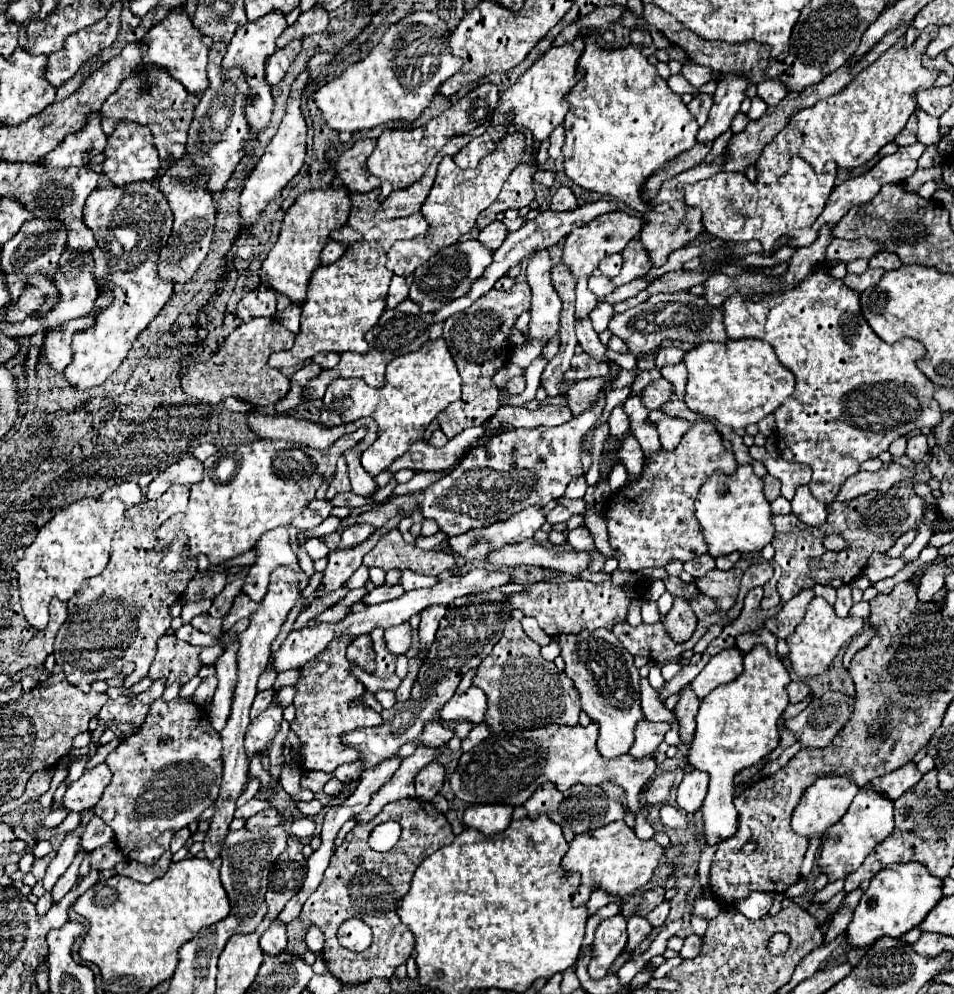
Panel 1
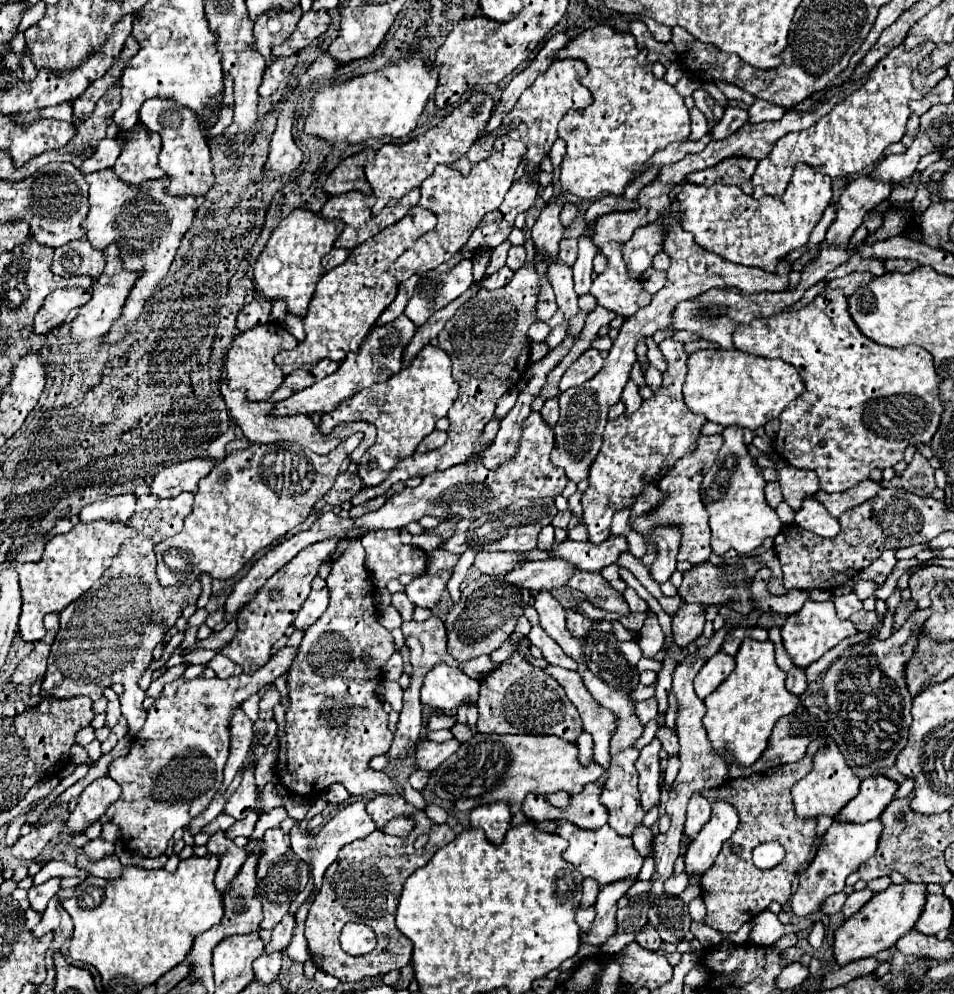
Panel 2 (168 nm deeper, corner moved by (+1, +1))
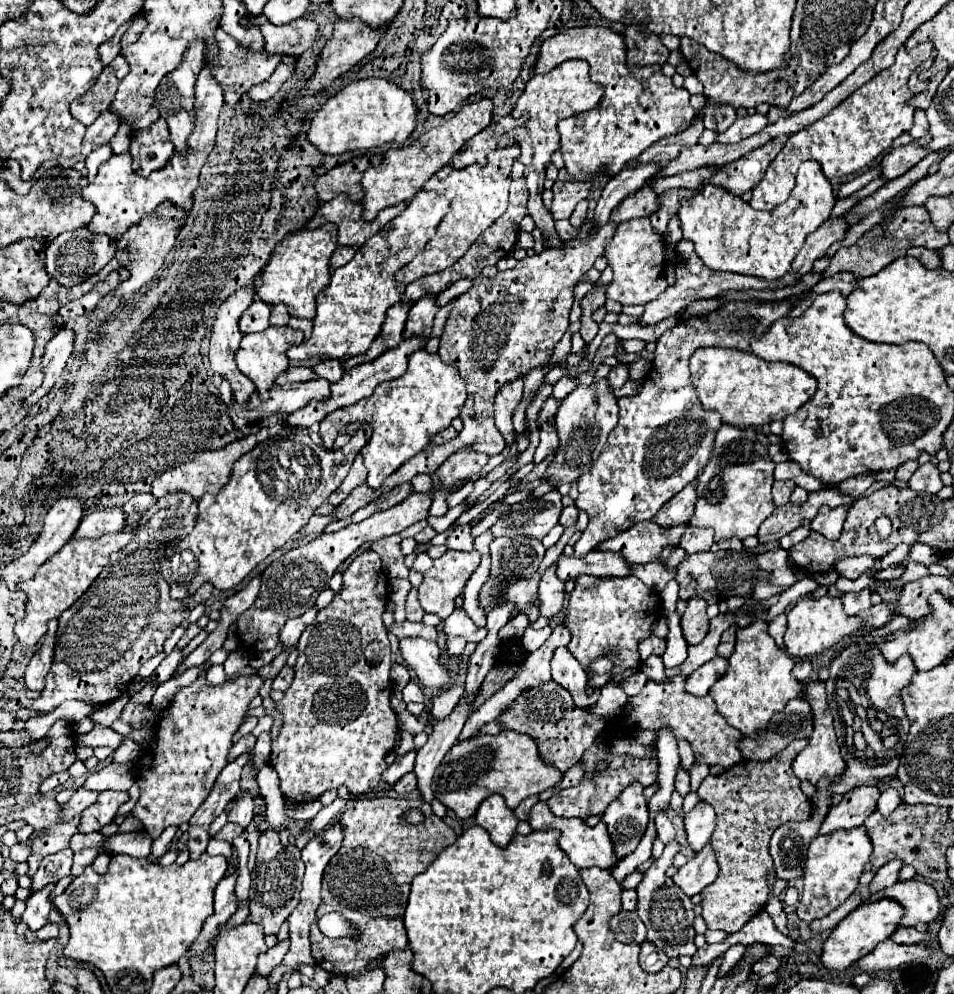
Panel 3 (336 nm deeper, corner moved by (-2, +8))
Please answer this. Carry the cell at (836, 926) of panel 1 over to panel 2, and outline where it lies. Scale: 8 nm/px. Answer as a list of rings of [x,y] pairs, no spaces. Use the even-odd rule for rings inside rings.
[[[862,889],[862,891],[854,891],[852,895],[848,895],[844,907],[842,907],[842,913],[844,913],[844,919],[852,917],[864,903],[868,903],[868,899],[874,895],[874,891],[868,891],[868,889]]]

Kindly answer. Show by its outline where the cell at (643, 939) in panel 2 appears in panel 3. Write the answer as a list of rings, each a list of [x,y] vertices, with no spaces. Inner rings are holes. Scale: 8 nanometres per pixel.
[[[643,942],[641,954],[639,954],[639,964],[645,972],[655,974],[655,972],[661,972],[667,966],[667,956],[663,952],[657,952],[657,948],[651,946],[649,942]]]

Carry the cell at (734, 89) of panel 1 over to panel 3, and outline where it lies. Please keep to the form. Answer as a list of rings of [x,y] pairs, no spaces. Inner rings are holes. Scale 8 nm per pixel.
[[[639,164],[637,168],[633,170],[623,170],[619,172],[617,176],[613,176],[607,186],[603,188],[601,192],[601,198],[597,202],[597,208],[595,208],[595,216],[593,216],[593,222],[597,224],[603,224],[609,220],[613,208],[617,208],[617,204],[621,204],[621,200],[633,192],[637,192],[641,186],[645,186],[647,182],[647,176],[655,174],[655,164]]]

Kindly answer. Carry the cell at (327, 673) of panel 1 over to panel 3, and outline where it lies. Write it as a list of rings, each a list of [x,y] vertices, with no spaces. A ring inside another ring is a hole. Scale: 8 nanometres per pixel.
[[[365,550],[361,554],[355,556],[355,560],[351,562],[351,566],[343,572],[343,590],[339,594],[335,594],[333,602],[321,610],[315,618],[315,622],[311,626],[305,628],[305,632],[301,634],[299,638],[299,644],[297,644],[297,650],[299,650],[299,658],[297,658],[297,664],[295,664],[295,682],[287,688],[285,692],[285,698],[275,702],[275,708],[283,714],[283,726],[281,726],[281,732],[277,738],[273,738],[273,748],[271,748],[271,756],[269,756],[269,764],[277,770],[279,774],[279,788],[283,792],[283,796],[287,800],[291,800],[293,804],[301,804],[301,802],[311,802],[311,800],[317,800],[325,790],[331,790],[331,788],[339,788],[341,784],[345,784],[349,788],[351,794],[367,794],[367,792],[375,792],[375,794],[383,794],[383,790],[379,790],[379,776],[383,774],[383,770],[387,768],[385,764],[385,756],[393,750],[395,746],[395,738],[399,734],[399,722],[397,722],[397,714],[391,710],[389,706],[389,696],[391,696],[391,680],[389,680],[389,670],[391,670],[391,650],[389,650],[389,640],[387,640],[387,630],[385,630],[385,624],[381,620],[383,612],[385,612],[385,604],[389,600],[389,594],[387,594],[387,576],[383,576],[383,570],[381,570],[381,558],[379,554],[371,552],[371,550]],[[373,642],[379,644],[379,648],[383,650],[379,662],[369,662],[367,656],[365,656],[365,648],[371,646]]]

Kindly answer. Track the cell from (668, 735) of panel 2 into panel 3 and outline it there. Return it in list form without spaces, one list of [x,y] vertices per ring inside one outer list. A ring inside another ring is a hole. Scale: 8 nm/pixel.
[[[679,768],[679,774],[677,774],[677,782],[675,782],[675,790],[681,794],[681,796],[687,796],[691,790],[689,790],[689,774],[685,774],[683,768]]]

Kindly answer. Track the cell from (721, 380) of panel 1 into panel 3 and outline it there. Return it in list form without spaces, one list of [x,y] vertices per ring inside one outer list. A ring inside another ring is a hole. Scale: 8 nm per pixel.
[[[699,348],[691,356],[691,382],[699,394],[699,400],[705,410],[715,410],[721,414],[725,424],[737,428],[759,428],[771,424],[773,420],[783,420],[793,414],[799,406],[813,398],[817,392],[817,380],[797,366],[789,366],[783,362],[763,362],[759,356],[743,350],[731,348]]]

